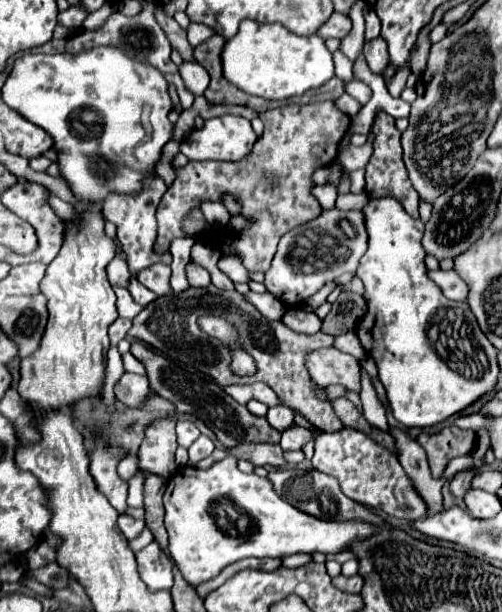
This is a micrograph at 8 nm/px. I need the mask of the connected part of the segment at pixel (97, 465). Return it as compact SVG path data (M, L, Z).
M116 446L98 448L90 456L90 474L96 480L96 486L120 514L124 514L126 510L126 488L128 488L128 484L120 480L116 474L116 464L122 458L124 450Z

